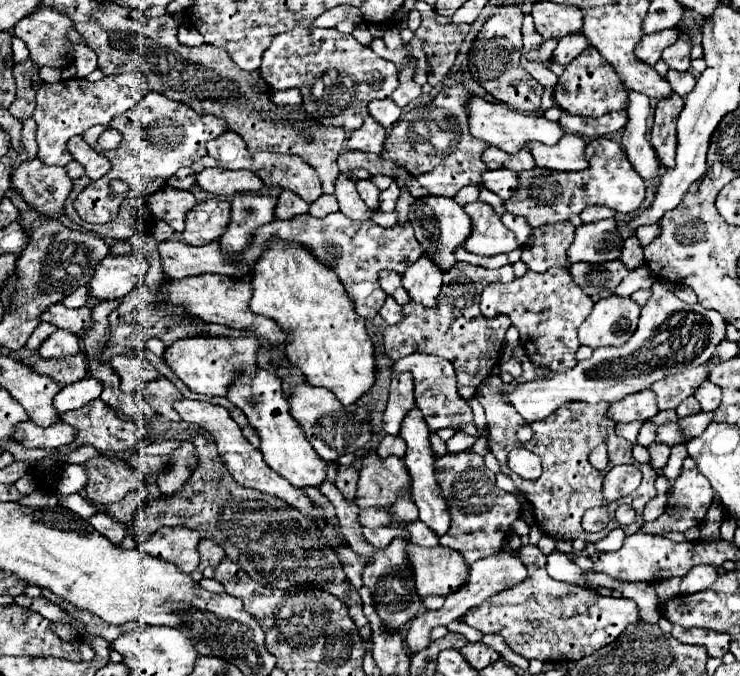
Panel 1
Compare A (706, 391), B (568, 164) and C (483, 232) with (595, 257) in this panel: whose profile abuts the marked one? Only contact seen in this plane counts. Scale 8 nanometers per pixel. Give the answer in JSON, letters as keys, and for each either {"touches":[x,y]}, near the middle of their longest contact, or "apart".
{"A":"apart","B":"apart","C":"apart"}

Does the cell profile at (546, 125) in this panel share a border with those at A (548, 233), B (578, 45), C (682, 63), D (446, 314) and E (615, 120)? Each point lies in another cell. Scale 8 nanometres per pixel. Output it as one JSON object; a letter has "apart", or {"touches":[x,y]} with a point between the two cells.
{"A":"apart","B":"apart","C":"apart","D":"apart","E":{"touches":[562,126]}}

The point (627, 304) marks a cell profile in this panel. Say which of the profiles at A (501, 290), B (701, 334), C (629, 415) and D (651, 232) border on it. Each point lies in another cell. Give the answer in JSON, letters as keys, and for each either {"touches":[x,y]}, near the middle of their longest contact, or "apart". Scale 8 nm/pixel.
{"A":{"touches":[582,323]},"B":{"touches":[628,338]},"C":"apart","D":"apart"}

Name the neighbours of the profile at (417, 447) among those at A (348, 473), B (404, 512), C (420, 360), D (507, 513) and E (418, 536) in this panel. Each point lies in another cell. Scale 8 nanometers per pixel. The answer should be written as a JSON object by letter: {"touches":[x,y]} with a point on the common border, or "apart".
{"A":"apart","B":{"touches":[416,506]},"C":{"touches":[423,416]},"D":{"touches":[444,498]},"E":{"touches":[428,527]}}

